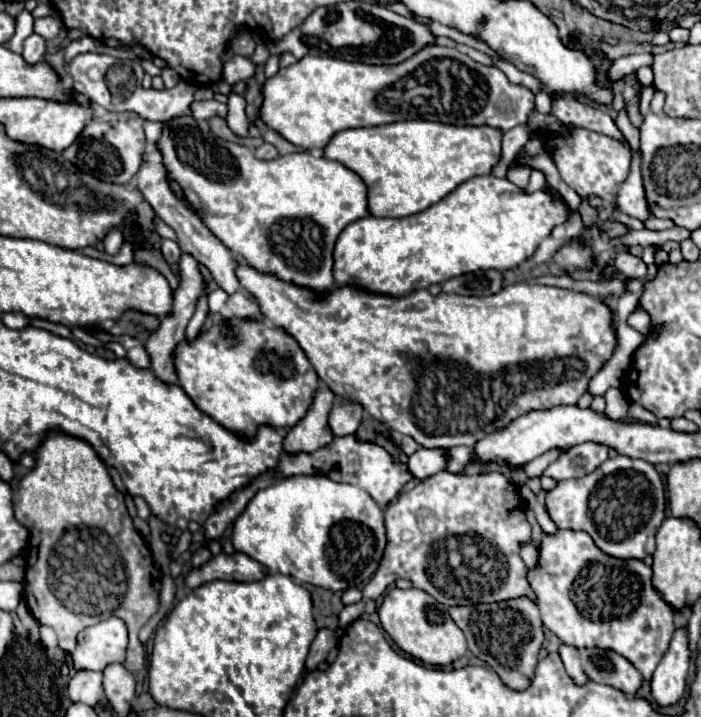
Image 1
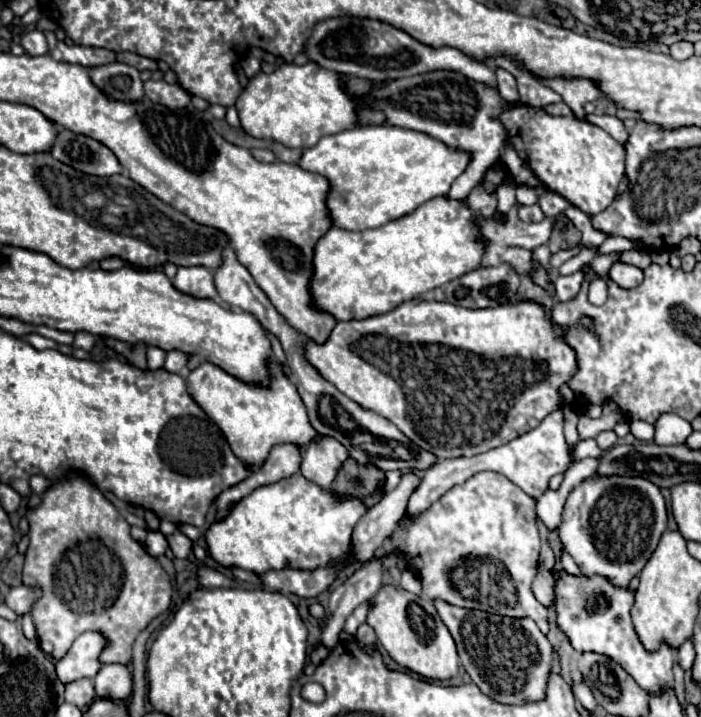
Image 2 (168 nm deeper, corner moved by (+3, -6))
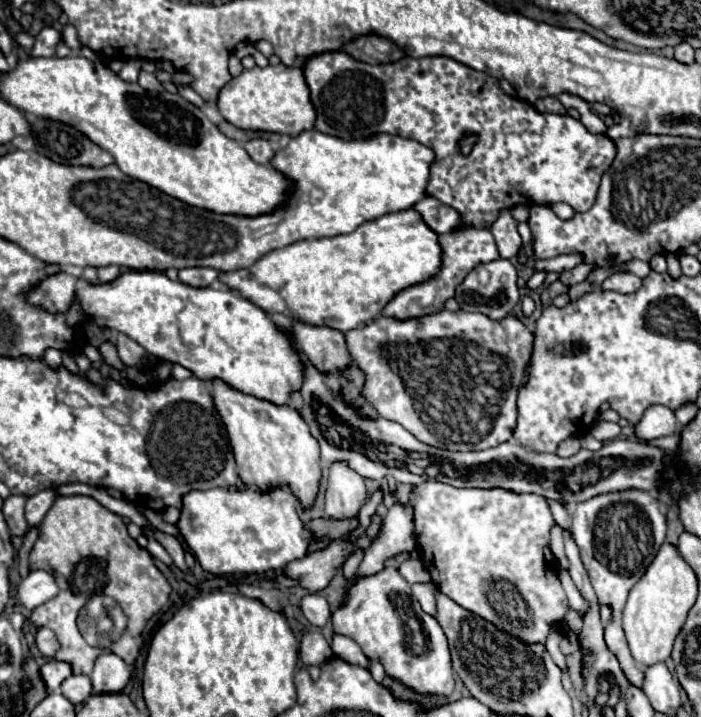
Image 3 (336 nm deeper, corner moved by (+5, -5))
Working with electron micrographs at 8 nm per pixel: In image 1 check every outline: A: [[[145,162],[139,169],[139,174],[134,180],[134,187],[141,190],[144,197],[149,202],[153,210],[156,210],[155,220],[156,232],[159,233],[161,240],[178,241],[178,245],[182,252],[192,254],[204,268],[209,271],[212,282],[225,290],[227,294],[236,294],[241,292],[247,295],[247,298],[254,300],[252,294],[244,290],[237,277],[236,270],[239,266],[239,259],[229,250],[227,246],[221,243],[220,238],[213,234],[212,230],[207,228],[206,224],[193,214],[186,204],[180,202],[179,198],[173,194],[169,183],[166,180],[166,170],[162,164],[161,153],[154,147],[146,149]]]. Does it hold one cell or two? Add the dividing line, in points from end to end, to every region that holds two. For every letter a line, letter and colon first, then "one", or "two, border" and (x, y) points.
A: two, border (156, 216), (173, 230), (178, 240)

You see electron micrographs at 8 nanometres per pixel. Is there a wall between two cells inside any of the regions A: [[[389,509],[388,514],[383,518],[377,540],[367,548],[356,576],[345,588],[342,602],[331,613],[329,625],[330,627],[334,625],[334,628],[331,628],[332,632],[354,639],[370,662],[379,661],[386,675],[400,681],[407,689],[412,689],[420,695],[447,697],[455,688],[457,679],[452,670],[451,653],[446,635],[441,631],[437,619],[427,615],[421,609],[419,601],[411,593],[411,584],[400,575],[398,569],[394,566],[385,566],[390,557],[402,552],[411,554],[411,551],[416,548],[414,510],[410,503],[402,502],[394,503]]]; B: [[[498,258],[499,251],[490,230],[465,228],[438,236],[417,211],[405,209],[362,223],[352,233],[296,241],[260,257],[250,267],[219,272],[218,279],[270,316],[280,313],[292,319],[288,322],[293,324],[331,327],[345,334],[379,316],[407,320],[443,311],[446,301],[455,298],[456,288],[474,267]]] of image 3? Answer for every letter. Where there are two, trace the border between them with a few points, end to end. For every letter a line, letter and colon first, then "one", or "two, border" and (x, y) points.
A: two, border (384, 565), (374, 573), (356, 575)
B: two, border (438, 236), (441, 250), (439, 269), (423, 281), (400, 290), (381, 309), (381, 315)

